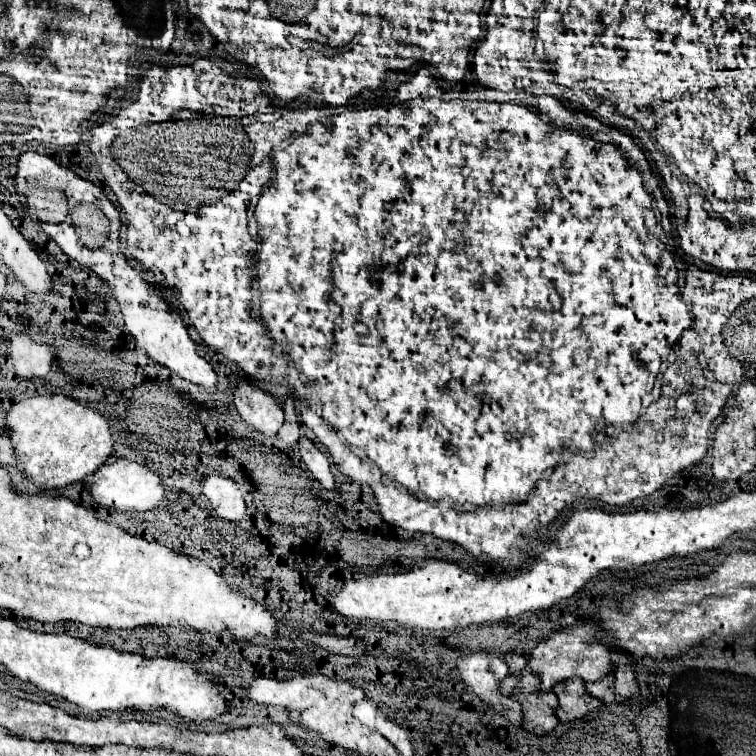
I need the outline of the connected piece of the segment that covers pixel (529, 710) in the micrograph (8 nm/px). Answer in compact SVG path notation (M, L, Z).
M522 689L520 693L516 693L516 699L522 705L524 729L528 733L544 737L556 729L556 725L558 725L558 717L556 717L558 701L556 701L554 693L546 693L546 695L536 697L536 693L532 689Z

